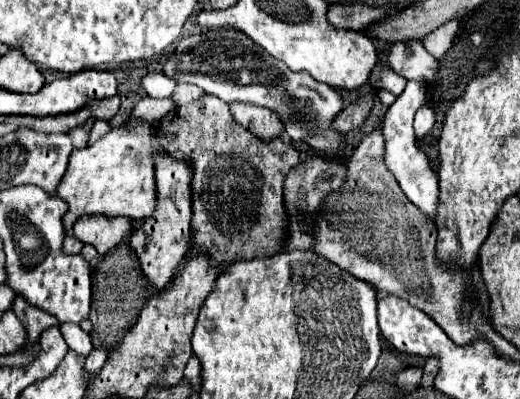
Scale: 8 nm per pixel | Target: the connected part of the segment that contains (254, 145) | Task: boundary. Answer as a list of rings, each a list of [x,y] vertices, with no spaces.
[[[209,94],[199,100],[199,106],[173,108],[173,114],[165,116],[157,128],[177,136],[167,148],[177,158],[187,158],[195,172],[195,246],[189,258],[207,250],[213,266],[229,266],[239,260],[281,252],[281,242],[285,242],[285,210],[281,206],[283,180],[289,170],[299,164],[299,152],[291,146],[291,140],[281,136],[271,142],[261,142],[233,120],[225,102]]]

